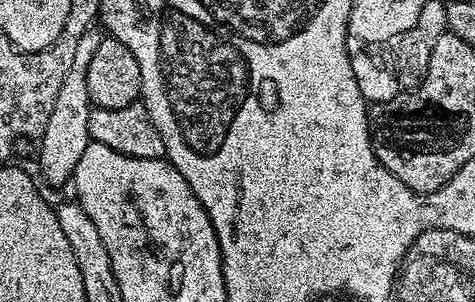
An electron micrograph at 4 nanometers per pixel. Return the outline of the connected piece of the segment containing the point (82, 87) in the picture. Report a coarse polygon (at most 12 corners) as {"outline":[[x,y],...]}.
{"outline":[[88,30],[44,125],[38,167],[54,187],[73,180],[91,143],[88,65],[102,38]]}

